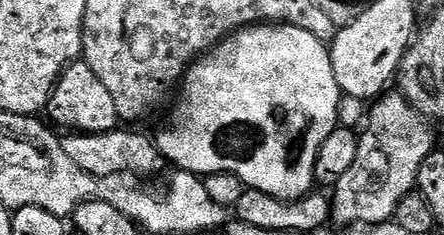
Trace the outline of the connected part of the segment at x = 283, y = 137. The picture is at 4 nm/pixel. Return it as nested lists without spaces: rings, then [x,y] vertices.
[[[260,23],[246,26],[232,33],[231,36],[224,37],[206,56],[196,61],[187,70],[181,82],[182,89],[183,94],[180,95],[179,102],[176,103],[175,110],[171,113],[171,129],[163,129],[160,131],[159,137],[157,136],[160,158],[167,160],[168,157],[176,165],[174,167],[176,170],[196,175],[232,173],[237,175],[237,179],[244,181],[248,189],[265,191],[265,195],[273,195],[277,199],[292,203],[302,202],[303,196],[311,188],[316,188],[317,155],[321,155],[321,145],[325,143],[325,139],[329,139],[329,135],[333,135],[333,131],[339,125],[339,102],[341,98],[339,84],[333,75],[333,67],[331,66],[330,48],[324,41],[317,39],[317,35],[309,35],[309,31],[286,23]]]

